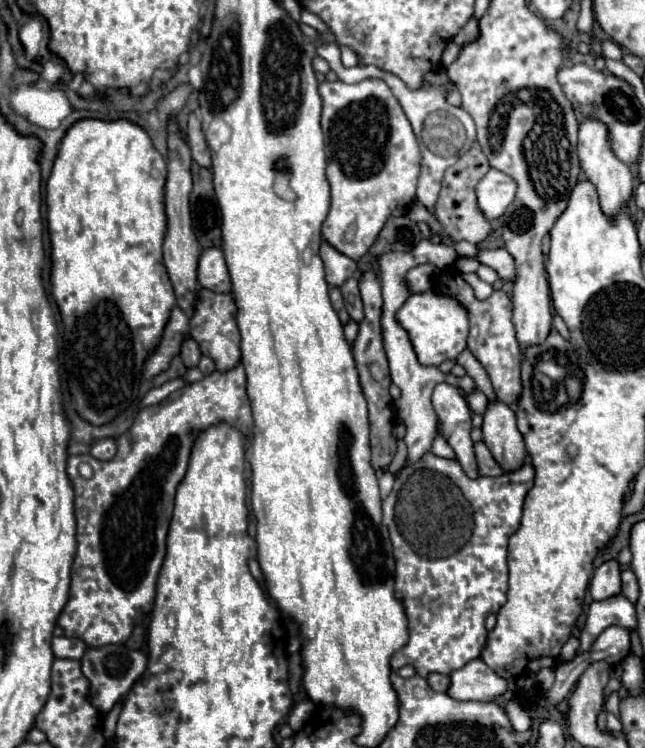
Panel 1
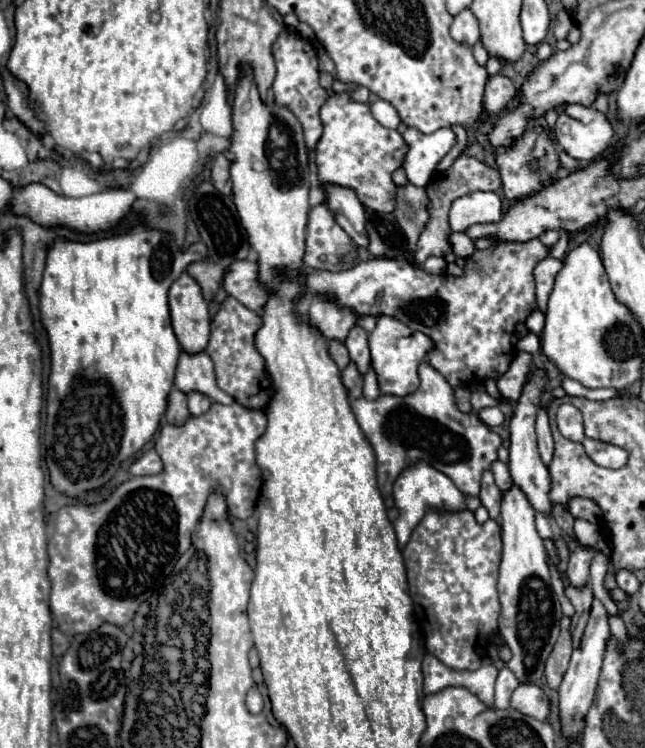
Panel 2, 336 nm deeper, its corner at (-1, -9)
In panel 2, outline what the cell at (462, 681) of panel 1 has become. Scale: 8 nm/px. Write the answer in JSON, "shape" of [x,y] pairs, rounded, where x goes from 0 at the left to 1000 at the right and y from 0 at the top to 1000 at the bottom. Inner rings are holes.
{"shape":[[[811,913],[802,918],[802,924],[792,932],[792,945],[808,951],[811,956],[820,956],[839,964],[845,964],[854,951],[854,940],[845,932],[842,921],[823,913]]]}

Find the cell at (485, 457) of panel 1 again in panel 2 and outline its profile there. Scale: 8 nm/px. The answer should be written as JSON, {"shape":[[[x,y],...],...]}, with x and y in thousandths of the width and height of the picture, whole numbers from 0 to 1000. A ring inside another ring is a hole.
{"shape":[[[752,630],[749,640],[746,640],[743,667],[746,667],[749,678],[758,683],[761,694],[774,694],[774,686],[777,686],[777,656],[771,654],[761,630]]]}

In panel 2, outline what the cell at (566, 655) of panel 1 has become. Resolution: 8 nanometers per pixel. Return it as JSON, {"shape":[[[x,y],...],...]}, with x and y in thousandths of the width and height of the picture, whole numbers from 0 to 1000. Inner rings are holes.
{"shape":[[[833,686],[829,691],[831,706],[840,721],[859,721],[859,715],[848,693],[840,686]]]}

